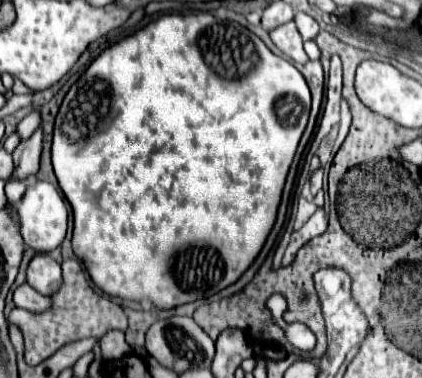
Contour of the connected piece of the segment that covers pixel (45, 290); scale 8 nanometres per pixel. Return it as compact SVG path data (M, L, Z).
M35 254L27 268L27 284L43 296L53 296L63 286L61 264L49 254Z

